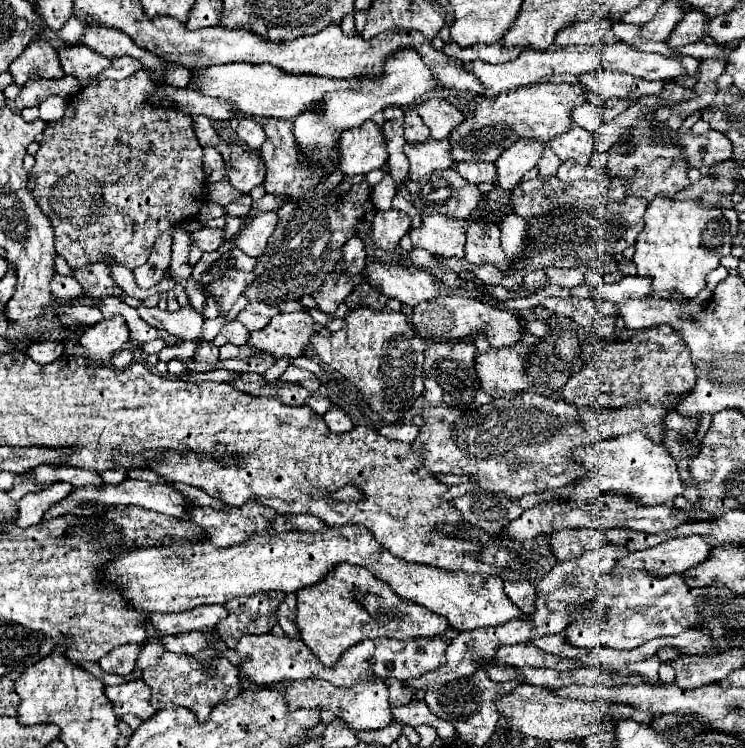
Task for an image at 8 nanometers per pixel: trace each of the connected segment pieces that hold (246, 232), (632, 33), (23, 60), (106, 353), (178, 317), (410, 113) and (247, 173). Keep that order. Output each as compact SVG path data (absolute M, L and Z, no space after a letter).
M262 212L250 224L246 224L236 236L236 248L240 248L246 256L258 258L266 248L266 242L278 222L276 212Z
M614 22L614 24L612 24L612 32L614 32L614 34L618 36L618 40L622 40L622 42L628 42L628 40L640 36L640 28L638 28L638 26L622 24L622 22Z
M36 38L24 52L14 60L10 66L10 72L14 76L14 82L18 86L24 86L26 82L34 78L62 78L62 68L58 68L56 50L50 46L50 42Z
M120 316L98 322L80 334L84 354L94 364L108 364L108 360L116 352L120 352L126 342L128 342L128 326Z
M132 300L132 306L138 310L140 318L158 330L166 330L180 340L202 342L202 326L204 316L194 308L180 308L176 312L160 310L160 308L146 308L140 300Z
M406 110L406 120L404 120L404 138L408 144L422 144L430 140L430 128L422 122L416 110Z
M232 144L230 150L232 154L230 154L228 180L236 190L248 194L254 186L260 186L264 182L266 166L256 152L250 152L238 144Z

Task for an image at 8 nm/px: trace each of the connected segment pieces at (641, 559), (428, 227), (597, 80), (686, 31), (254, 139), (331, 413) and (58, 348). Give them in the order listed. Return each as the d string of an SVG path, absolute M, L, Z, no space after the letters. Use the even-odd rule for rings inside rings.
M688 536L670 538L654 548L632 552L618 560L618 564L644 570L650 576L670 576L700 564L706 556L710 556L710 544L702 536Z
M422 214L422 228L412 228L410 238L414 246L432 254L442 254L444 258L464 258L468 226L468 220Z
M602 69L580 74L579 80L589 91L607 101L612 98L628 99L634 76Z
M694 10L686 12L686 16L678 22L678 26L668 36L666 44L672 48L680 48L680 46L698 42L700 38L704 38L704 28L706 28L708 20L710 18L704 16L702 12L694 12Z
M242 118L240 120L240 126L238 126L238 136L252 148L252 150L260 150L264 140L266 140L266 134L262 130L262 126L252 120L252 118Z
M332 406L332 410L328 410L322 418L324 418L326 426L330 428L330 432L334 432L334 434L344 434L344 432L352 430L350 416L338 406Z
M44 341L38 344L32 344L28 348L28 356L34 358L34 362L52 362L56 358L60 358L65 352L65 344L61 341Z

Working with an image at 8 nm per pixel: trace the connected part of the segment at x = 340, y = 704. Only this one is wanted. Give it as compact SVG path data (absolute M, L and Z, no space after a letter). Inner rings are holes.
M310 678L310 680L284 680L284 682L274 682L270 684L276 690L284 690L286 706L288 710L296 708L322 708L334 712L336 718L344 720L350 730L360 732L360 730L380 730L386 728L392 722L390 714L390 704L388 704L388 688L380 678L370 678L364 680L362 684L356 684L352 688L336 688L330 682Z

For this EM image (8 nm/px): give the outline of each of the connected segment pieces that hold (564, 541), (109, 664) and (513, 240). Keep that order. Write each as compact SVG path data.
M560 530L550 534L550 550L558 562L574 560L580 554L606 544L602 530Z
M124 644L124 646L114 648L106 656L102 656L98 662L100 662L104 672L126 676L126 674L130 674L134 670L138 654L140 654L140 646L138 644Z
M508 214L504 218L504 222L500 224L500 232L502 232L502 248L506 252L506 256L510 256L514 260L514 256L518 258L516 250L522 248L522 240L526 240L526 220L520 216Z

